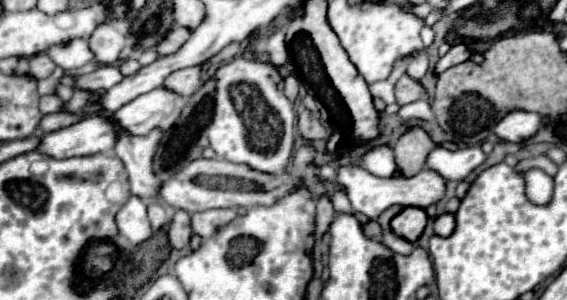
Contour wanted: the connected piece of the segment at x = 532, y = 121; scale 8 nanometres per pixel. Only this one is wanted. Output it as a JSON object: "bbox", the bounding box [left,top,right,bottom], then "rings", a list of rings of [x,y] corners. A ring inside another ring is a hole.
{"bbox":[493,110,541,142],"rings":[[[511,110],[495,124],[493,130],[505,142],[521,142],[539,130],[539,122],[541,122],[541,116],[535,112]]]}

